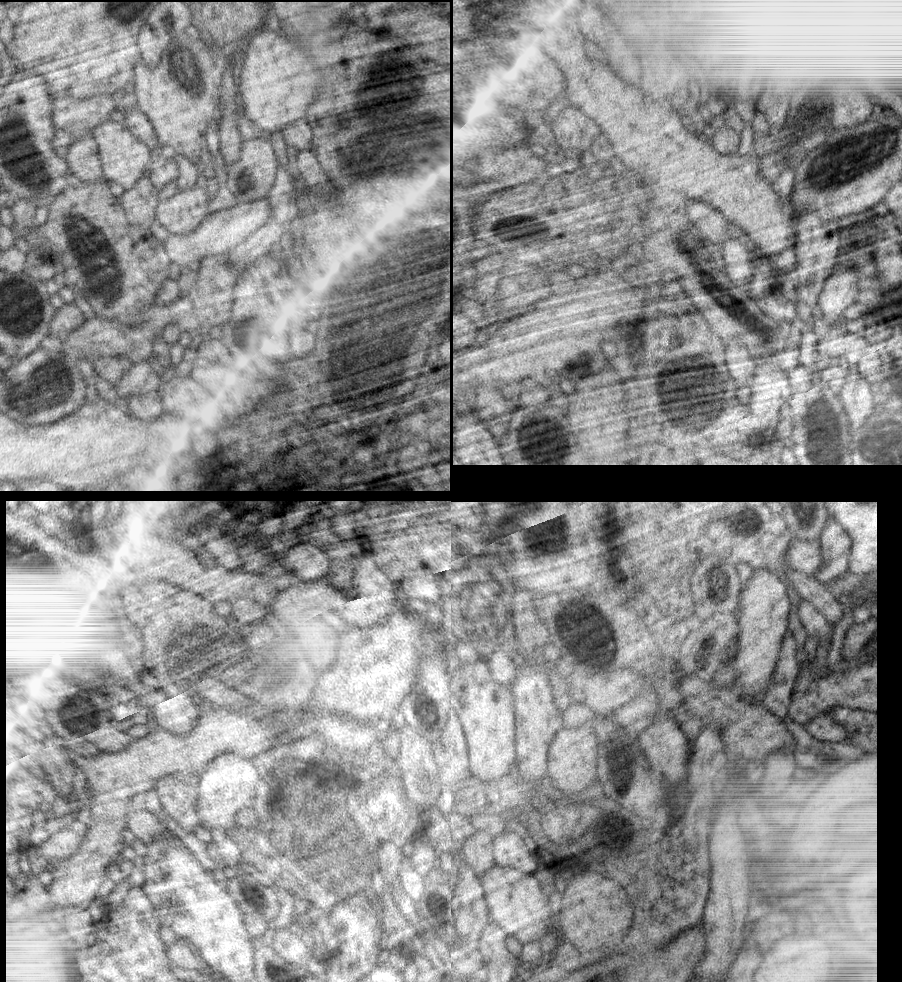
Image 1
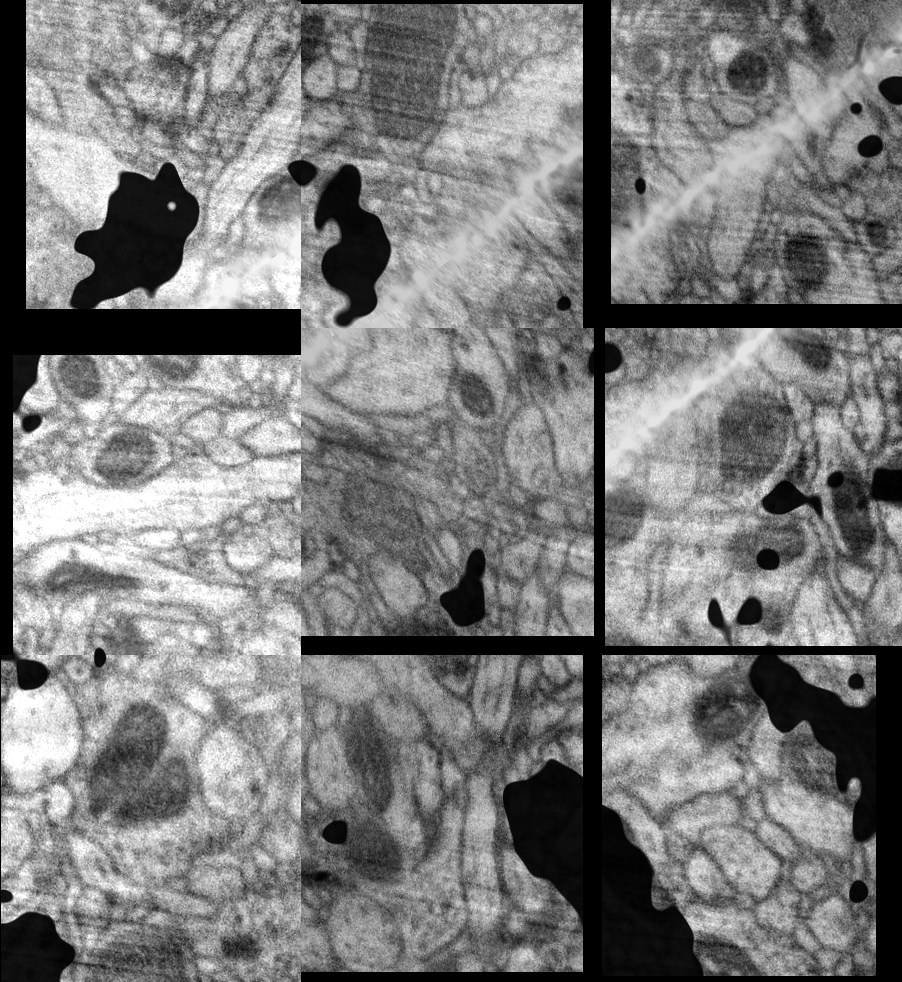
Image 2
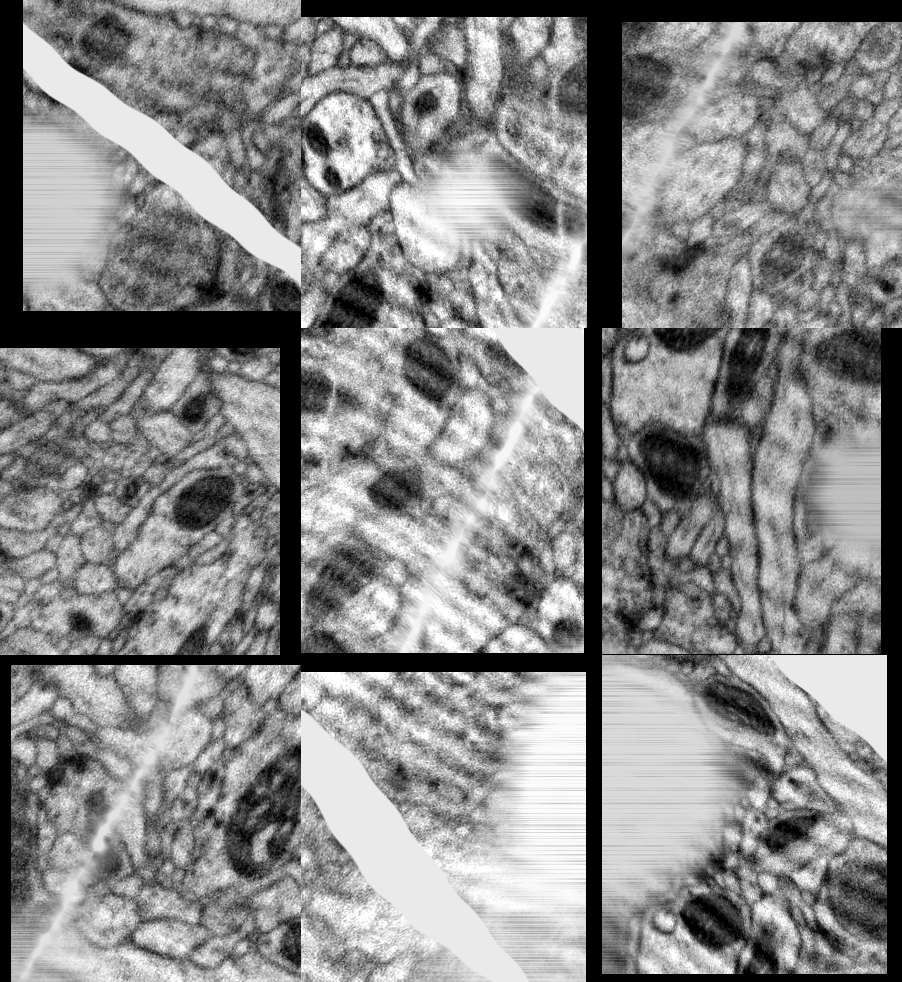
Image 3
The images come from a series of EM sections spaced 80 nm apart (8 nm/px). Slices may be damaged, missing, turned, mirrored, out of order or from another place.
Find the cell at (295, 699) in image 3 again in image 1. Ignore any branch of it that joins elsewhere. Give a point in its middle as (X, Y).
(82, 157)

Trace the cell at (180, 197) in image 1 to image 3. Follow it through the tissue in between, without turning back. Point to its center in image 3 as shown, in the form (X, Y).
(186, 738)

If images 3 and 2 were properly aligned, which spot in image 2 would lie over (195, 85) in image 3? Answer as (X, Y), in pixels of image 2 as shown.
(297, 574)

